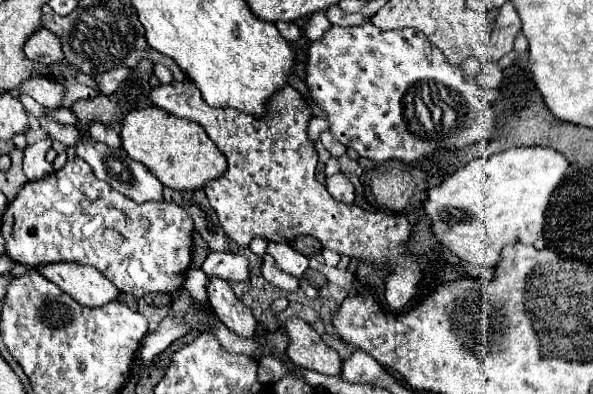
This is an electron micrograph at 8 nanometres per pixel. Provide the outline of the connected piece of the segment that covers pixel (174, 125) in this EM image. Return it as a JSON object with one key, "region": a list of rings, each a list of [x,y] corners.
{"region":[[[158,106],[128,112],[122,118],[120,140],[130,158],[144,164],[148,172],[152,172],[164,186],[170,186],[174,190],[204,188],[208,180],[222,176],[226,170],[224,154],[216,148],[200,124],[172,116]]]}

